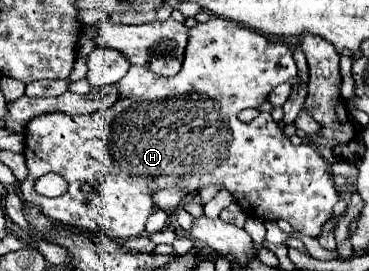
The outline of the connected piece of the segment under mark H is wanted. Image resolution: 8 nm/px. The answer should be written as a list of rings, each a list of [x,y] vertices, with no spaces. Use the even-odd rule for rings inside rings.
[[[210,16],[206,24],[190,28],[182,70],[176,76],[166,78],[146,72],[142,66],[132,66],[116,83],[120,98],[112,108],[84,116],[48,112],[32,118],[24,130],[24,156],[30,174],[20,182],[20,196],[52,220],[82,230],[100,230],[116,242],[126,242],[144,234],[146,220],[154,208],[152,194],[156,190],[180,186],[188,196],[194,196],[198,190],[216,184],[226,188],[248,216],[264,222],[286,220],[294,230],[314,238],[320,234],[322,224],[332,216],[334,202],[338,200],[328,164],[314,146],[306,142],[302,148],[292,146],[266,112],[260,112],[250,124],[238,120],[238,112],[244,108],[260,108],[268,100],[272,88],[284,82],[294,82],[294,76],[296,62],[286,42],[270,40],[226,18]],[[48,172],[56,172],[68,182],[68,192],[64,196],[46,198],[34,192],[36,178]],[[84,184],[90,184],[92,190],[82,192]]]

